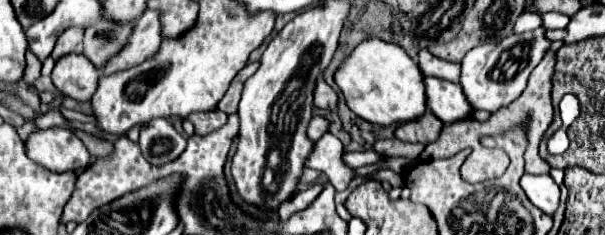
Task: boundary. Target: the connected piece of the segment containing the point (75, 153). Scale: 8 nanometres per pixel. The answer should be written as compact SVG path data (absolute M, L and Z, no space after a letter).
M65 128L37 130L29 136L25 148L29 158L53 172L79 172L91 164L85 144Z

